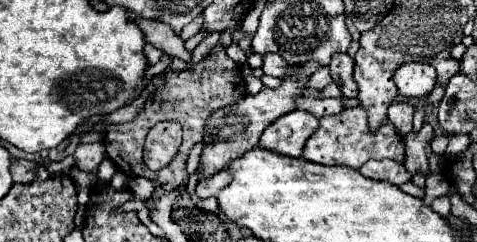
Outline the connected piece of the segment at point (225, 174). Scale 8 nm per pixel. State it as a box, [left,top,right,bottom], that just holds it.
[196,167,232,199]

